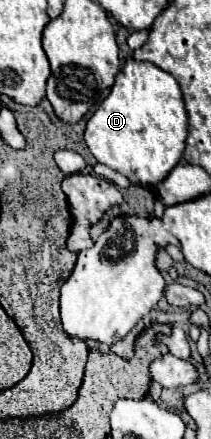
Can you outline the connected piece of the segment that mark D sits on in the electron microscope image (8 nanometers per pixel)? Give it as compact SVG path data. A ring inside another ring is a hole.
M127 56L121 70L117 72L111 94L87 120L85 128L85 142L91 154L97 158L97 162L121 172L133 182L149 186L161 182L171 172L171 168L181 160L185 138L187 138L187 110L179 82L169 72L153 66L151 62L137 62L133 56Z

